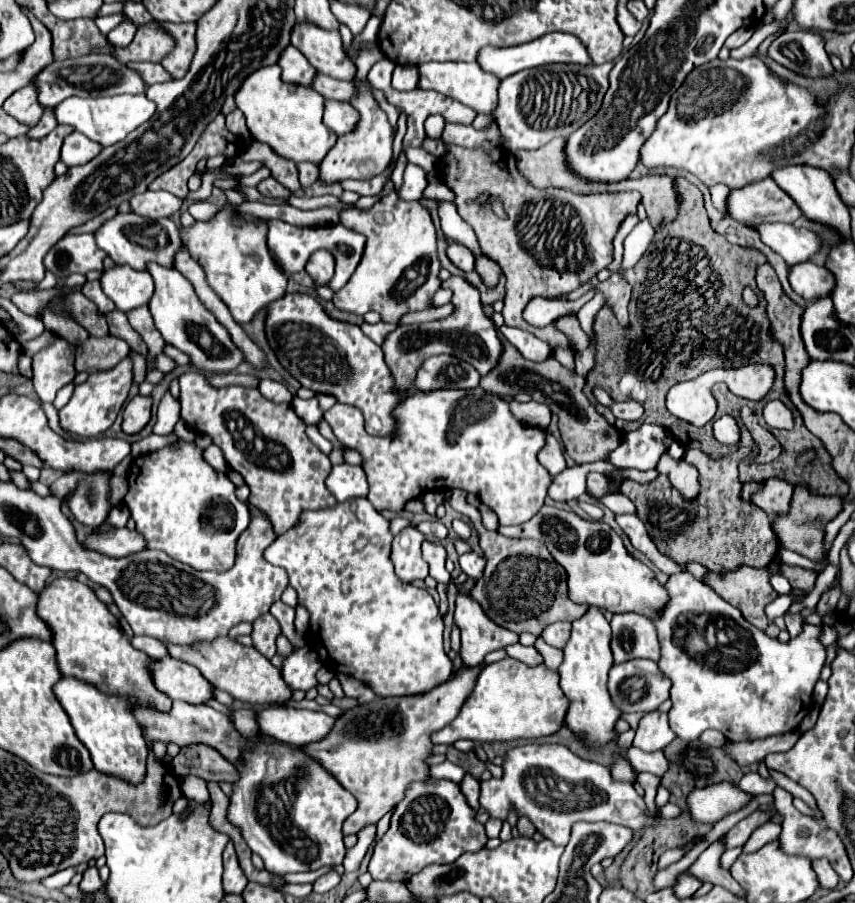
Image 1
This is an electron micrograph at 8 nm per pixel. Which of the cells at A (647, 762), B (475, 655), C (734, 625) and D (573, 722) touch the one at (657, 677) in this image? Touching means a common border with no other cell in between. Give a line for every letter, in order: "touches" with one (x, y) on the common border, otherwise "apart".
A: apart
B: apart
C: touches (667, 676)
D: touches (609, 693)

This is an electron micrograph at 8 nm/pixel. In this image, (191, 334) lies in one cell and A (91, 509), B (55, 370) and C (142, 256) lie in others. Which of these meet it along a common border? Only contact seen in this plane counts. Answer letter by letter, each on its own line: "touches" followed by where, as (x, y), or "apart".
A: apart
B: apart
C: touches (157, 263)

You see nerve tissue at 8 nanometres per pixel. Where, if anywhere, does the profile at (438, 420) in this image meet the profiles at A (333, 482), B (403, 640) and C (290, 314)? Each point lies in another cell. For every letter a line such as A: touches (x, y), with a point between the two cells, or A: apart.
A: touches (366, 479)
B: touches (373, 505)
C: touches (363, 419)

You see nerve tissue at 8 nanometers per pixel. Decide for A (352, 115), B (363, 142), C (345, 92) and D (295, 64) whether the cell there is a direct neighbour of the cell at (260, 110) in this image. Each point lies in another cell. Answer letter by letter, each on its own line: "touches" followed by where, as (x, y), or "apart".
A: touches (323, 121)
B: touches (328, 151)
C: touches (317, 92)
D: touches (287, 81)

